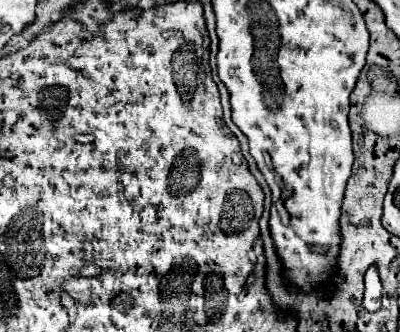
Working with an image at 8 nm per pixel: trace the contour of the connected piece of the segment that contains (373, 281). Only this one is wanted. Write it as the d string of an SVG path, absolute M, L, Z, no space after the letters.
M375 265L369 267L367 273L365 273L365 287L367 287L367 291L377 291L375 293L375 299L381 295L379 293L381 291L381 279L379 279L379 273L377 273L377 267Z

